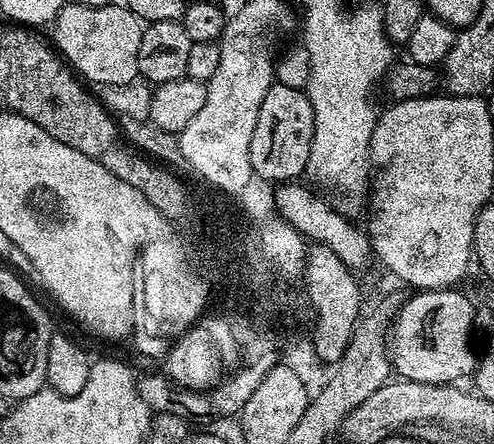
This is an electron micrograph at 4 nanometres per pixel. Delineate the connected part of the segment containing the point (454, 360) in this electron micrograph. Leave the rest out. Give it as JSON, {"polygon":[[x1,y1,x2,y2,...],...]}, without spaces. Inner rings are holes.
{"polygon":[[454,287,419,290,408,295,399,308,389,333,389,355,396,377,422,384,455,384,458,376,470,377,477,363,477,352,471,349,471,327,475,324,475,308,463,292]]}

